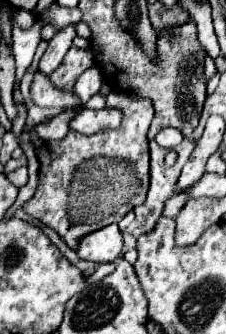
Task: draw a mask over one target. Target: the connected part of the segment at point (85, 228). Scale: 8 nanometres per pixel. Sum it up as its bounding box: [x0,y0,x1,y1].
[23,90,155,249]

